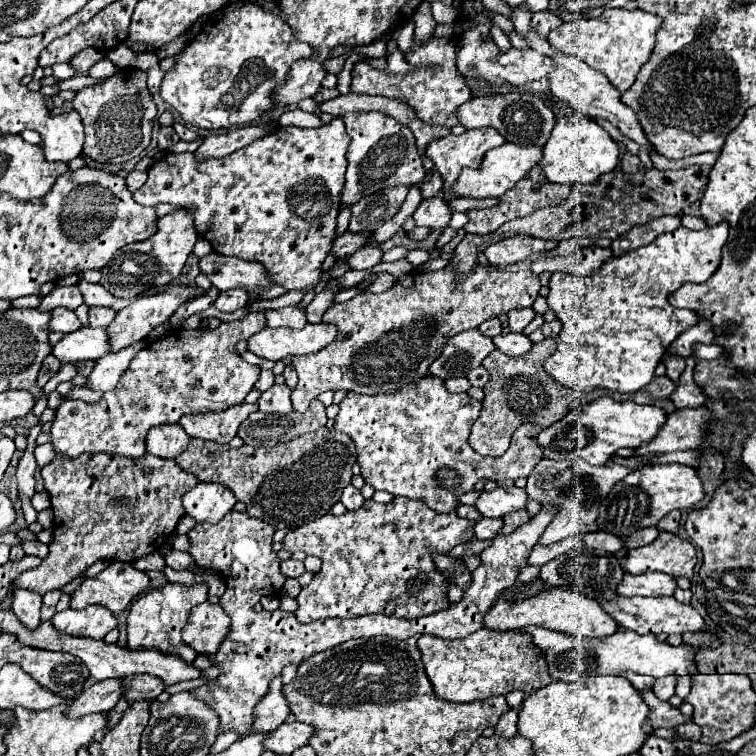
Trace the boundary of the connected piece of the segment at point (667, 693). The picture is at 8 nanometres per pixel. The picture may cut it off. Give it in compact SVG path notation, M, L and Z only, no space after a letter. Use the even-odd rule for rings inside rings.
M663 677L663 679L657 679L655 685L653 685L653 693L655 693L659 699L668 701L675 695L675 683L677 683L675 677Z

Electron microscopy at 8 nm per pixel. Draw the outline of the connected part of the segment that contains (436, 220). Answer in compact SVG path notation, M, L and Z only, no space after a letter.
M431 197L431 199L421 201L417 211L413 213L413 219L419 227L439 229L439 227L447 227L447 223L451 219L451 211L449 211L445 199Z

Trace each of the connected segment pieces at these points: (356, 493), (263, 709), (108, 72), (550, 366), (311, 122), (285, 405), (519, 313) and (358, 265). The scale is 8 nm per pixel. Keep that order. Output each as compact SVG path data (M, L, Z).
M347 485L347 487L343 489L341 503L343 503L349 511L355 511L355 509L359 509L359 507L365 503L365 499L363 499L363 495L361 495L359 489L355 489L353 485Z
M277 677L269 689L269 695L265 695L265 701L257 705L257 721L253 725L253 733L257 731L275 731L287 717L291 709L287 699L283 697L283 683L281 677Z
M103 57L99 63L95 63L89 69L89 75L95 77L95 79L101 79L101 77L111 77L115 71L117 71L117 67L113 65L113 61L109 61L107 57Z
M719 223L715 227L705 227L701 231L693 231L693 229L687 229L683 225L679 225L675 231L671 233L663 233L657 237L657 241L653 241L651 245L647 247L641 247L641 249L635 249L635 251L629 251L625 255L619 255L619 257L611 257L609 261L605 261L595 273L591 273L589 277L577 277L577 275L571 275L571 273L553 273L551 275L551 281L549 281L549 295L547 295L547 301L549 301L549 307L557 313L557 319L563 323L563 329L561 333L557 335L557 349L551 357L545 359L545 371L561 385L565 387L571 387L571 389L577 389L577 391L591 391L593 387L605 387L609 391L617 391L617 393L637 393L641 387L649 385L651 379L655 377L655 367L659 365L659 361L663 356L663 353L669 349L669 345L687 329L691 329L693 325L699 323L699 315L695 311L689 311L689 309L675 309L673 305L669 305L669 295L675 293L675 285L683 285L687 281L691 283L703 283L707 281L713 271L717 269L717 263L721 261L721 249L723 245L727 243L727 233L729 233L729 223Z
M296 108L282 114L278 120L278 125L281 127L318 128L323 125L323 122L320 117Z
M273 385L265 393L261 393L261 397L257 401L259 403L259 411L287 415L287 413L293 411L293 405L291 405L289 397L291 397L291 389L287 385Z
M529 307L529 309L513 309L513 311L509 311L507 313L507 323L509 323L509 327L511 327L511 331L515 331L515 333L521 333L531 321L533 321L533 317L535 317L535 311Z
M361 247L353 255L349 255L347 265L351 269L371 269L377 263L381 263L381 257L383 257L383 251L379 247Z

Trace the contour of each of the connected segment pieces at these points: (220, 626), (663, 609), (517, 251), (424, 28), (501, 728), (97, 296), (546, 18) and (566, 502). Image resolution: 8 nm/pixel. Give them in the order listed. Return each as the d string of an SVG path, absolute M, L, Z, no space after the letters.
M201 603L191 611L189 625L183 629L183 641L197 653L213 653L219 649L225 633L229 631L229 615L219 603Z
M619 597L617 601L601 601L597 599L603 609L625 629L631 629L639 635L647 635L647 633L693 633L693 631L705 631L705 621L703 617L691 607L691 605L683 605L679 603L675 597Z
M515 235L501 239L485 249L485 257L489 259L491 265L495 267L507 267L517 261L523 261L531 257L533 253L543 253L551 251L557 247L557 241L545 241L537 237L527 237L527 235Z
M423 1L419 5L419 9L413 15L413 23L415 23L415 41L417 43L425 43L431 37L435 37L437 21L431 15L431 3L429 1Z
M513 709L501 717L501 721L495 725L495 733L505 739L513 739L517 735L517 713Z
M79 281L79 289L83 293L83 301L85 305L93 307L93 305L101 305L101 307L111 307L117 297L113 297L107 289L103 289L103 285L93 285L87 281Z
M539 11L539 13L533 13L531 29L537 31L539 37L545 39L545 37L549 35L549 31L555 29L555 27L559 27L561 23L563 23L563 21L561 21L557 15L553 15L551 11Z
M543 459L537 465L537 469L533 469L533 473L527 477L527 487L525 487L529 497L539 501L541 507L553 505L557 509L553 521L539 537L539 545L551 545L575 533L599 531L599 525L597 525L599 507L607 499L611 487L617 481L621 481L629 471L633 469L627 469L621 465L603 465L603 467L589 465L587 461L581 461L581 459L575 459L575 461Z

